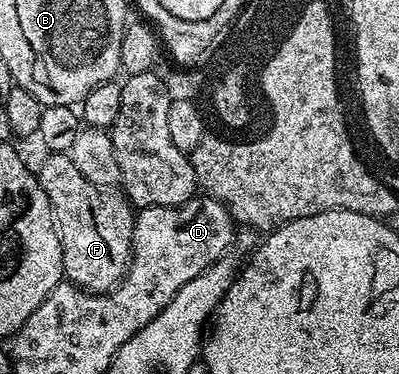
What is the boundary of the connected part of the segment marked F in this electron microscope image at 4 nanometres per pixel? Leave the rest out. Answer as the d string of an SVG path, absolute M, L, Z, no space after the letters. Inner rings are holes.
M50 153L45 157L47 159L36 167L36 174L54 211L58 236L62 238L62 269L65 278L84 291L109 293L126 278L130 269L135 208L117 190L92 185L92 181L84 177L84 173L76 169L76 165L72 165L69 154Z

